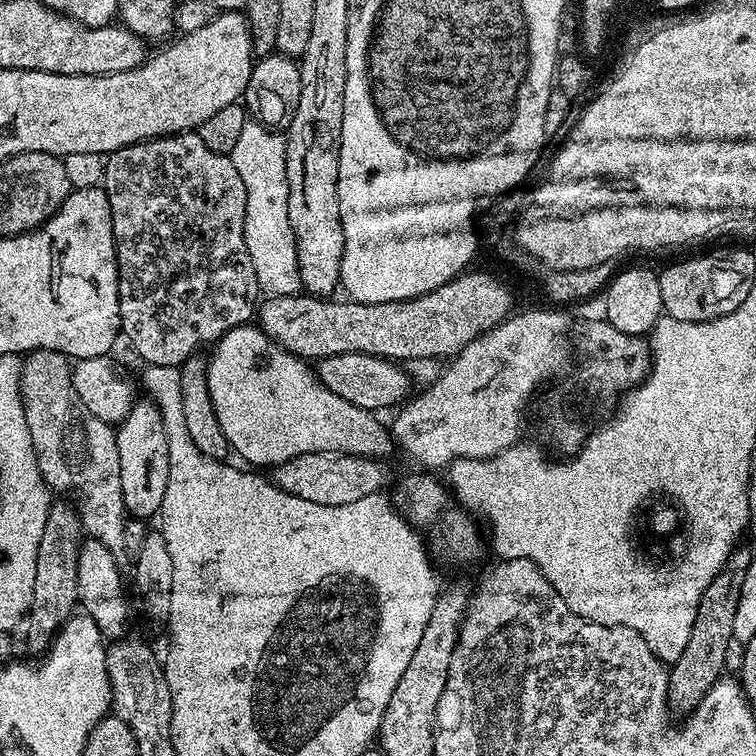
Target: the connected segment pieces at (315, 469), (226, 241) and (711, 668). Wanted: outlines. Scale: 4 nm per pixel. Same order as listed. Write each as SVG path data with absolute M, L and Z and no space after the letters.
M311 452L290 458L290 462L282 462L271 469L270 480L276 487L294 498L306 498L306 502L318 502L321 506L349 505L367 495L383 493L392 472L384 465L385 461L371 456L348 456L344 452Z
M195 131L178 132L175 136L159 136L153 140L143 140L137 144L131 144L125 148L120 148L117 152L107 153L104 162L104 183L102 185L106 198L110 202L110 218L114 226L114 242L116 243L116 261L118 262L118 294L120 295L120 327L122 329L123 339L128 339L128 344L141 356L144 364L153 364L154 366L170 366L171 368L180 368L187 362L189 357L197 355L198 350L203 344L211 345L222 336L227 336L230 330L241 328L242 325L249 323L257 315L258 305L262 300L262 293L258 286L258 274L254 274L254 262L250 262L250 252L246 250L246 238L244 237L244 219L246 218L246 186L242 186L242 177L238 170L234 170L234 162L231 155L215 152L202 142L202 138Z
M743 546L733 548L730 558L726 558L724 569L706 586L702 598L698 602L698 614L694 618L694 626L690 630L690 638L686 638L686 650L671 665L668 674L668 707L677 717L683 718L689 712L695 712L704 695L716 685L716 681L725 675L724 663L728 660L728 647L733 647L734 641L734 610L738 610L738 594L742 594L742 581L746 578L746 566L754 558L754 552Z

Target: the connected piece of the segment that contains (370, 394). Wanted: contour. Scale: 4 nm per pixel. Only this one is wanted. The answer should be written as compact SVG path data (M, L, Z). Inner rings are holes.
M365 352L334 354L322 358L315 365L314 375L322 382L326 392L338 394L338 398L346 398L346 402L354 402L354 406L362 406L367 412L374 413L379 413L380 408L395 409L403 405L413 391L411 388L414 388L412 377L399 363Z

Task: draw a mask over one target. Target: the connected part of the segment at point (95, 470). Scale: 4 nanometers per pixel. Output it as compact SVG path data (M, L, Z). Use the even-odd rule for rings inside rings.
M38 348L34 352L29 352L23 357L20 366L20 393L22 394L22 402L26 410L26 426L30 426L30 439L34 442L34 454L38 458L38 470L42 474L42 478L48 483L48 487L52 489L53 493L60 494L60 492L69 492L70 495L76 496L74 499L74 507L80 516L81 529L91 539L102 542L102 546L106 546L106 550L110 550L110 554L116 559L116 563L124 566L129 563L130 557L124 548L124 526L126 523L126 513L124 510L124 503L122 502L122 470L118 462L118 446L116 445L116 428L111 424L102 422L101 420L89 419L88 424L80 424L80 419L85 419L86 413L84 407L80 405L78 394L72 385L72 370L73 365L70 363L69 357L63 356L60 352L54 350L46 350L45 348Z

